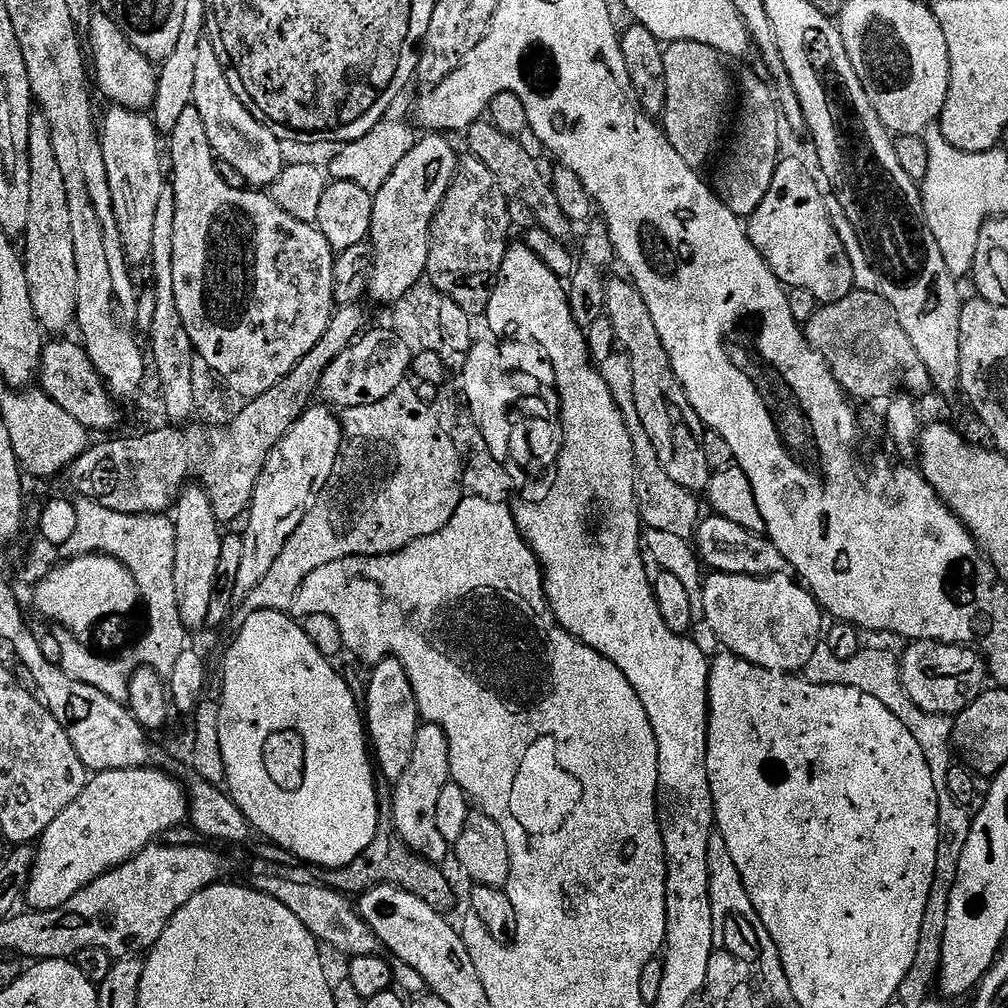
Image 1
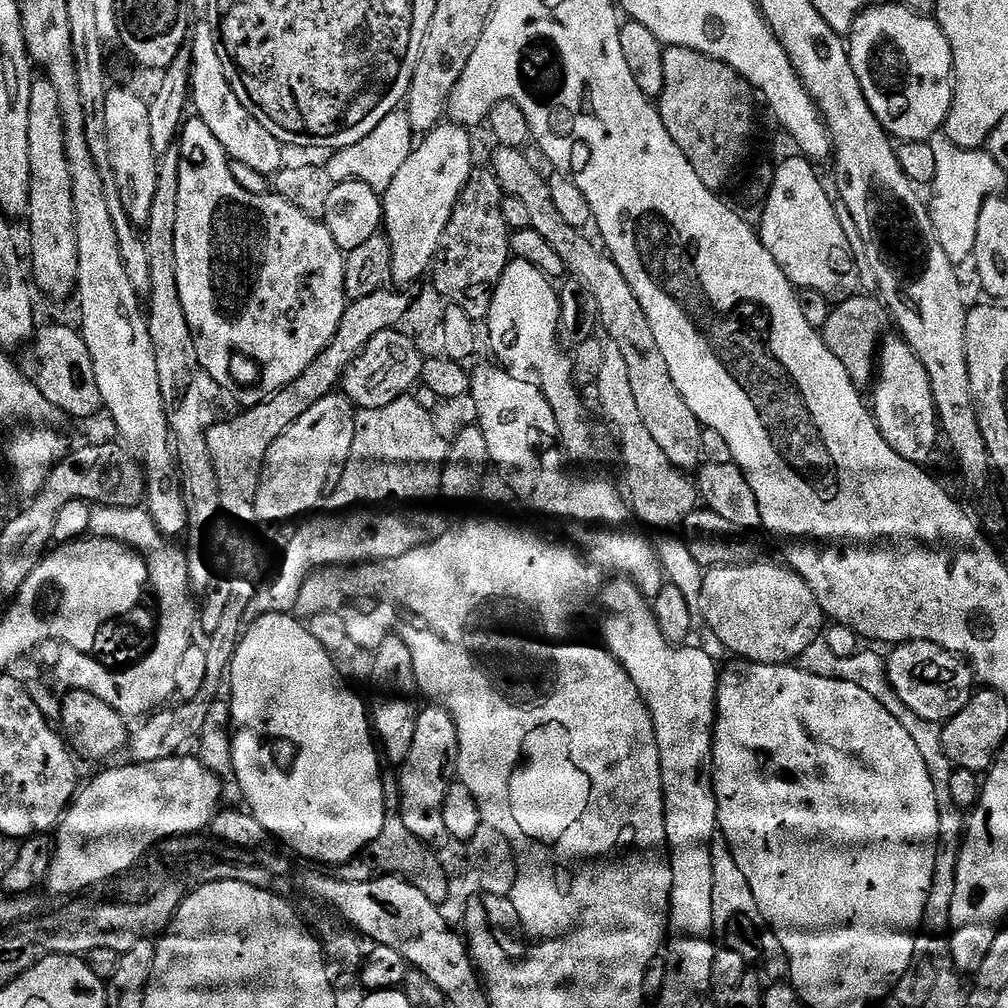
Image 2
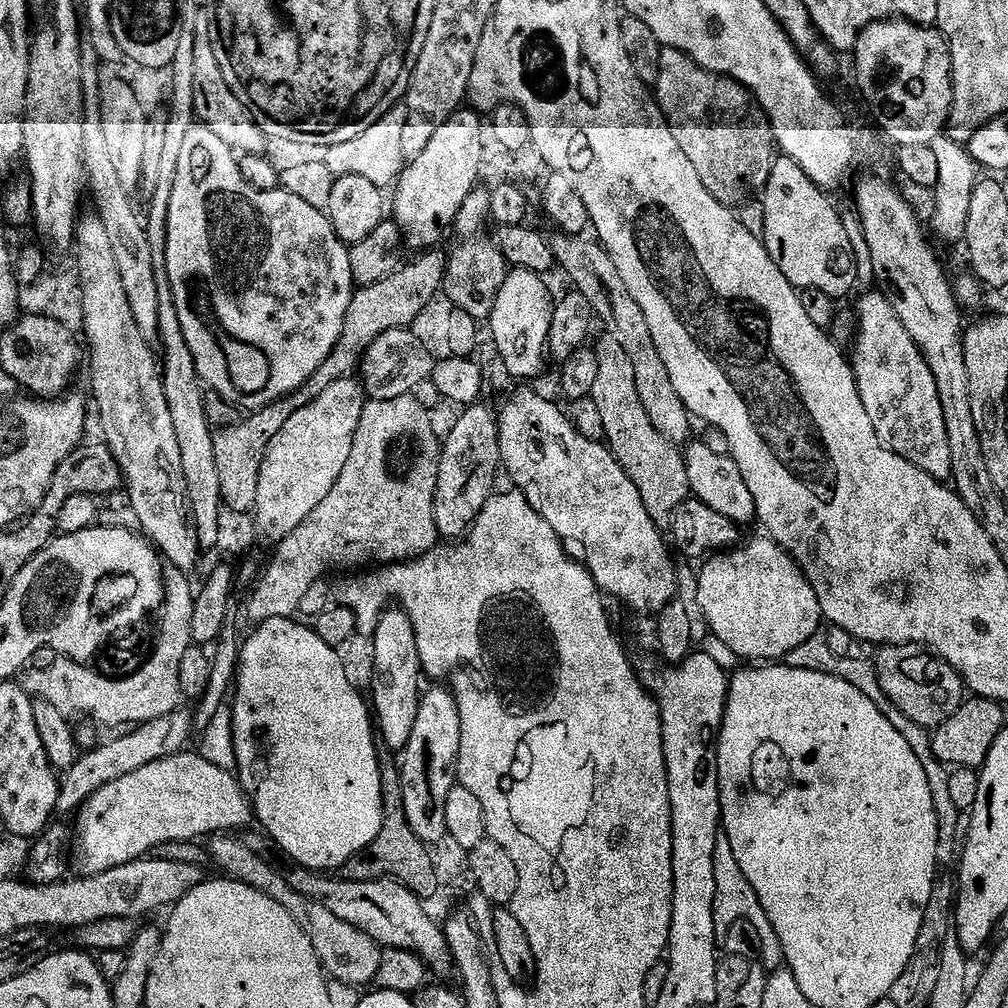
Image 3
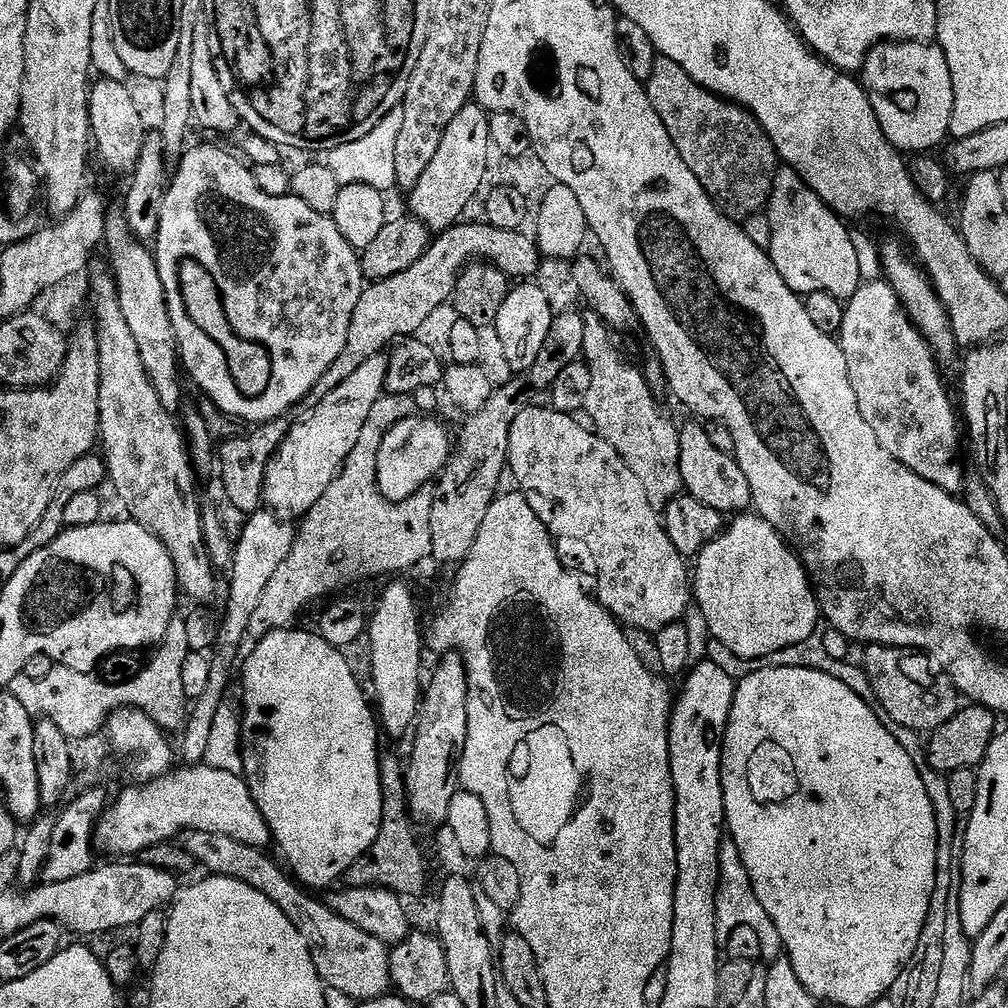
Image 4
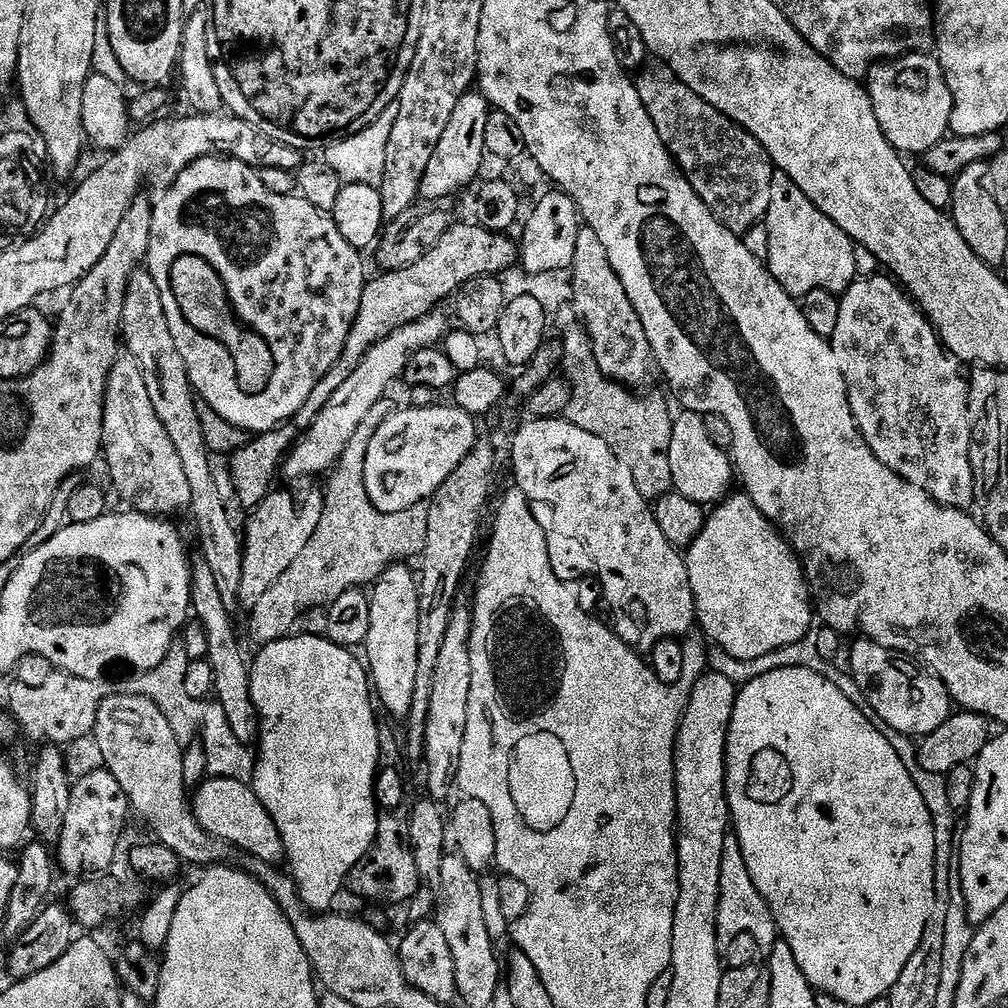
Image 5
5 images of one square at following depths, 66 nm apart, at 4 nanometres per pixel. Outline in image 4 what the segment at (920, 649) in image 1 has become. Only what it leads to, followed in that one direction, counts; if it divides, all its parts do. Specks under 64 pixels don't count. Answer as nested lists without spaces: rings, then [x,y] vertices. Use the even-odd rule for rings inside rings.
[[[885,644],[867,645],[863,652],[862,667],[868,675],[872,696],[881,709],[884,707],[892,715],[892,724],[913,728],[921,734],[931,734],[960,711],[960,693],[949,676],[937,671],[927,655],[906,648],[888,648]]]

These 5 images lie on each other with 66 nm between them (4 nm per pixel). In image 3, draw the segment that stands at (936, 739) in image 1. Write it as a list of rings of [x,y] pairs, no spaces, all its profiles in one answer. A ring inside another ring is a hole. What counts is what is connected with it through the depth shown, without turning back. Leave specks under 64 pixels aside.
[[[815,635],[806,642],[802,642],[802,646],[790,650],[786,663],[790,668],[829,672],[831,676],[837,676],[854,686],[858,686],[858,690],[862,690],[862,694],[866,694],[866,698],[879,702],[882,714],[886,714],[886,718],[890,718],[894,730],[898,730],[898,734],[902,734],[902,738],[906,738],[906,742],[910,742],[910,750],[914,750],[914,754],[918,754],[918,762],[922,762],[922,770],[926,770],[926,778],[930,782],[930,790],[936,807],[936,817],[938,820],[944,820],[944,824],[957,824],[962,819],[962,813],[955,808],[950,798],[950,786],[948,785],[950,772],[934,754],[929,729],[918,726],[918,722],[906,718],[906,714],[902,714],[902,710],[898,710],[898,706],[894,706],[894,702],[884,699],[884,692],[880,689],[880,683],[878,682],[876,665],[871,659],[855,660],[855,658],[856,656],[852,654],[846,657],[832,654],[826,640],[819,635]]]

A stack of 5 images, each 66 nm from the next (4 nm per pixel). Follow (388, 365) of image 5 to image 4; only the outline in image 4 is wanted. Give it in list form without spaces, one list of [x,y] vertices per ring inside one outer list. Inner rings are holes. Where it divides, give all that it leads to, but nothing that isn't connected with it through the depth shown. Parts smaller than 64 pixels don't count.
[[[381,354],[374,358],[366,358],[342,386],[330,390],[314,410],[301,415],[286,434],[282,446],[276,451],[268,464],[264,479],[264,504],[277,517],[307,517],[308,512],[326,494],[326,490],[334,482],[334,478],[344,467],[344,459],[354,450],[358,443],[358,434],[362,434],[362,426],[366,426],[366,418],[370,418],[370,410],[374,410],[374,402],[378,402],[385,391],[384,383],[388,373],[388,356]]]

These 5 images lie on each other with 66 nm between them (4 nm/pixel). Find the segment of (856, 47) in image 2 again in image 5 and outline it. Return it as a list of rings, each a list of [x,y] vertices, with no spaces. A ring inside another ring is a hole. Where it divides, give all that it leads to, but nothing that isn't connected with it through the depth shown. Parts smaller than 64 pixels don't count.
[[[909,52],[895,60],[876,64],[866,77],[878,126],[897,152],[922,154],[950,132],[952,95],[939,59],[928,52]]]

